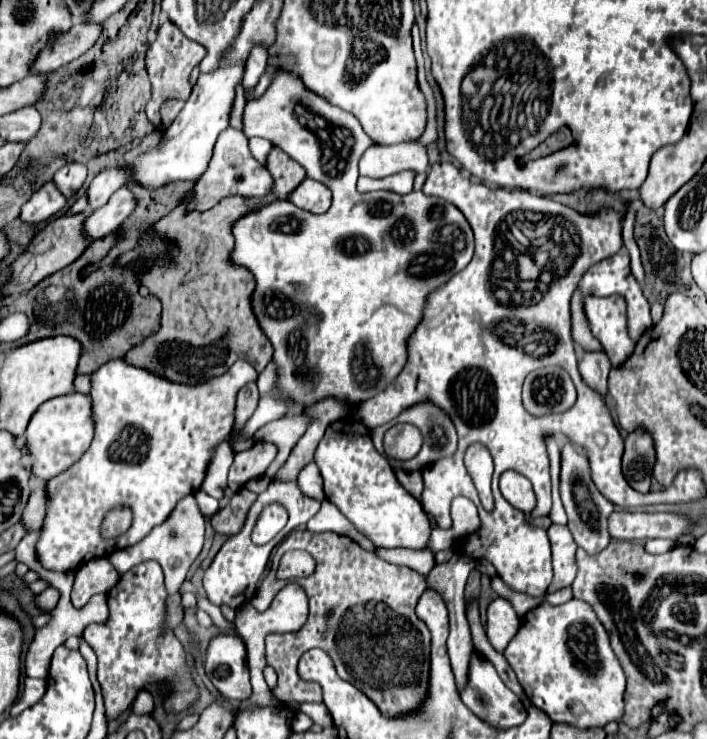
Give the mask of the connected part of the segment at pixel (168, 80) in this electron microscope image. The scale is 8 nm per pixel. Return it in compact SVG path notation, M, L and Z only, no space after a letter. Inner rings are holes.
M165 20L159 30L157 30L157 38L149 44L148 51L145 57L145 63L149 80L151 80L151 100L147 104L147 116L153 116L153 124L159 128L159 130L165 130L161 126L161 118L157 116L157 110L161 108L163 102L167 100L187 100L189 98L189 92L191 92L191 86L187 84L185 88L185 68L195 68L205 56L205 48L189 38L185 38L185 34L181 34L181 30Z

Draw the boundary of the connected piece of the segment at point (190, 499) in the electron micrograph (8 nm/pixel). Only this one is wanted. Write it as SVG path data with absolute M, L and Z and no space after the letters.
M185 496L173 510L173 514L169 514L169 518L161 524L155 526L141 542L117 550L111 554L109 562L113 564L113 568L119 574L125 574L127 570L131 570L131 566L137 566L143 560L155 560L163 566L165 572L165 586L169 590L169 600L167 600L167 624L169 626L177 626L183 620L183 606L181 606L181 594L179 594L179 586L185 582L187 572L193 564L193 560L199 556L203 548L203 514L199 512L199 506L195 502L195 496Z

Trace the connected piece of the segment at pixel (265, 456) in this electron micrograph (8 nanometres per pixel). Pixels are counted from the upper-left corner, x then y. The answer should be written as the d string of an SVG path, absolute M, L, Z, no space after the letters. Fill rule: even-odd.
M255 442L251 450L235 456L229 470L229 480L233 480L233 488L241 488L247 480L263 476L273 458L275 454L271 454L271 446L265 446L265 442Z

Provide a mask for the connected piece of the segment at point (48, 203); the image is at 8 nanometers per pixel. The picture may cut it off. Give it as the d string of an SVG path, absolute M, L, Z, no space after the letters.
M47 182L41 186L21 208L21 220L29 224L39 224L45 222L47 218L55 216L63 206L67 198L55 188L53 182Z

